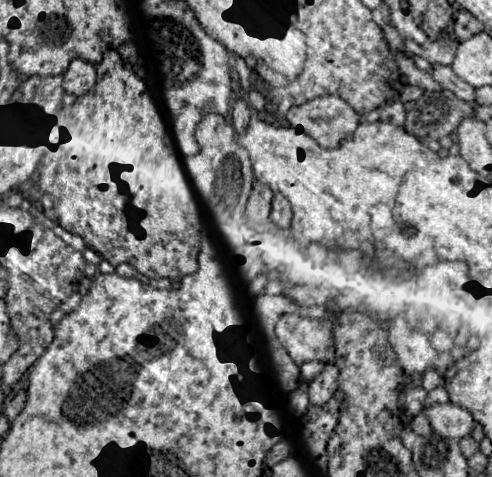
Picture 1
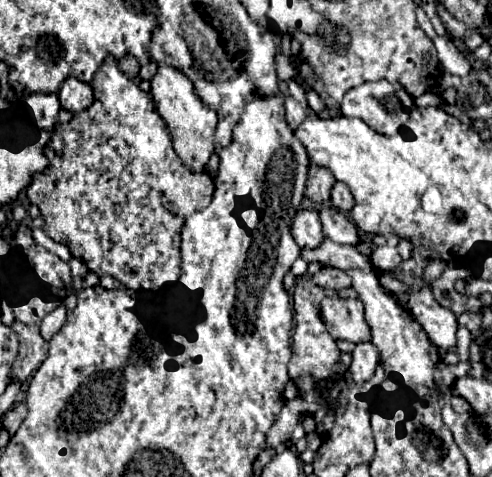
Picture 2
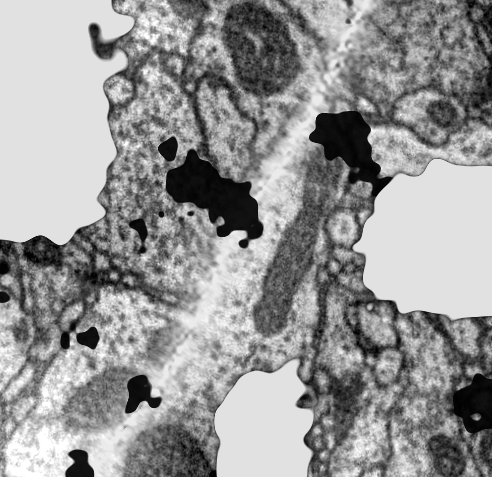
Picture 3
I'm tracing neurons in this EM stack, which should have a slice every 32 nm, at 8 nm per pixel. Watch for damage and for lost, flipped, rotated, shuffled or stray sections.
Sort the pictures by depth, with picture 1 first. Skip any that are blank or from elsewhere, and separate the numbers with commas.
1, 2, 3

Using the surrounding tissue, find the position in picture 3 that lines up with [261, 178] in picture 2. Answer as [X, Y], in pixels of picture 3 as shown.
[302, 172]

